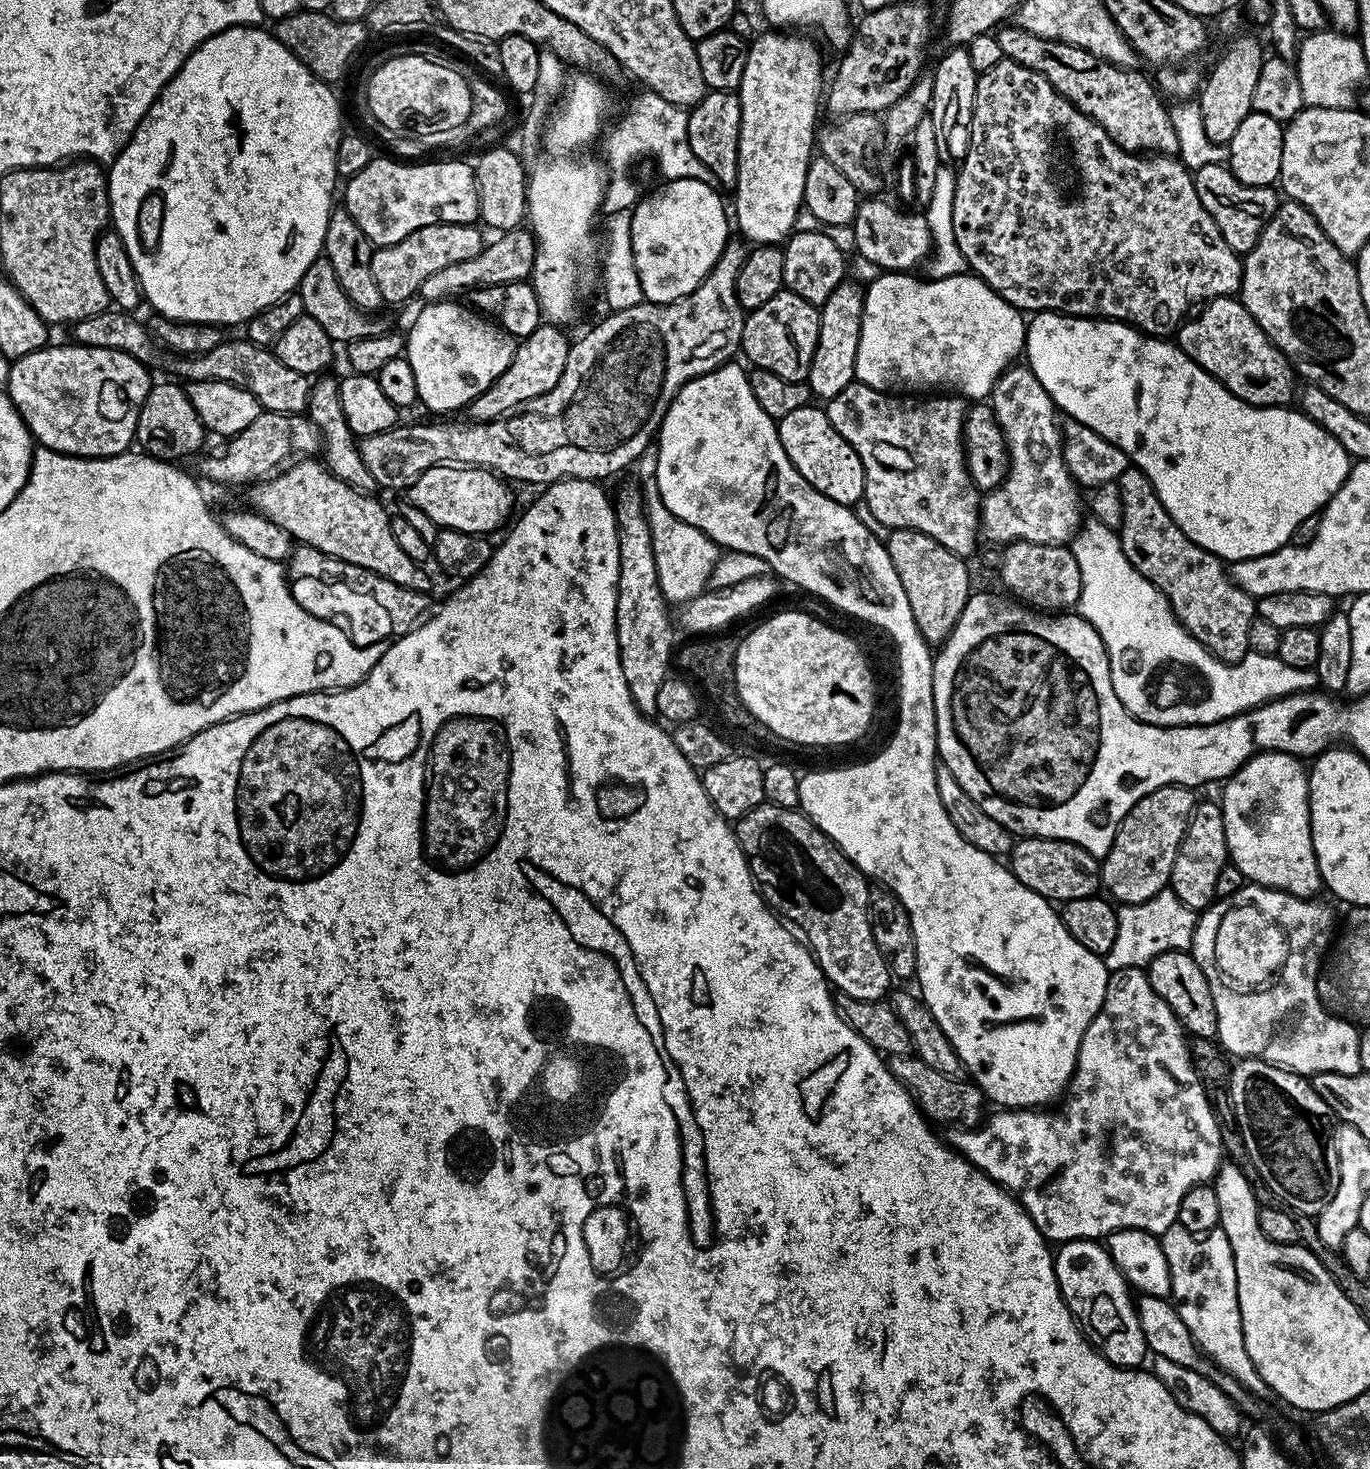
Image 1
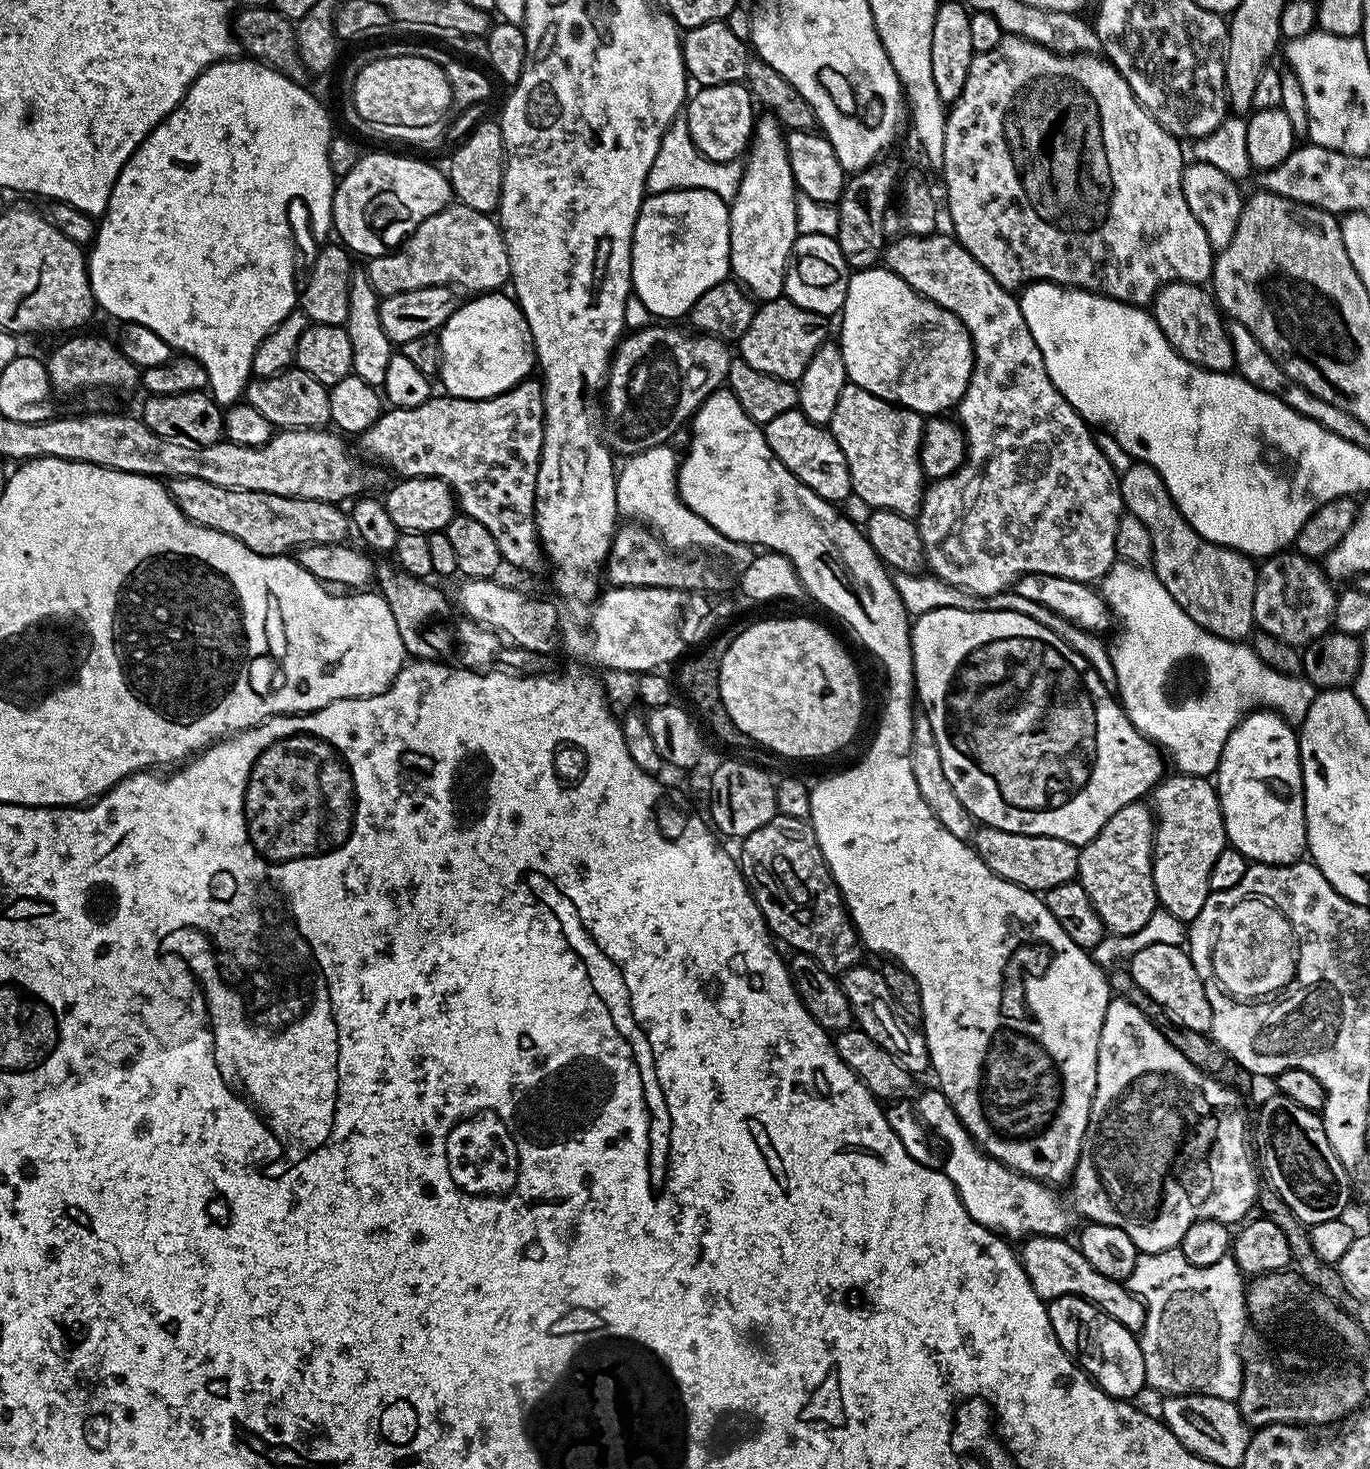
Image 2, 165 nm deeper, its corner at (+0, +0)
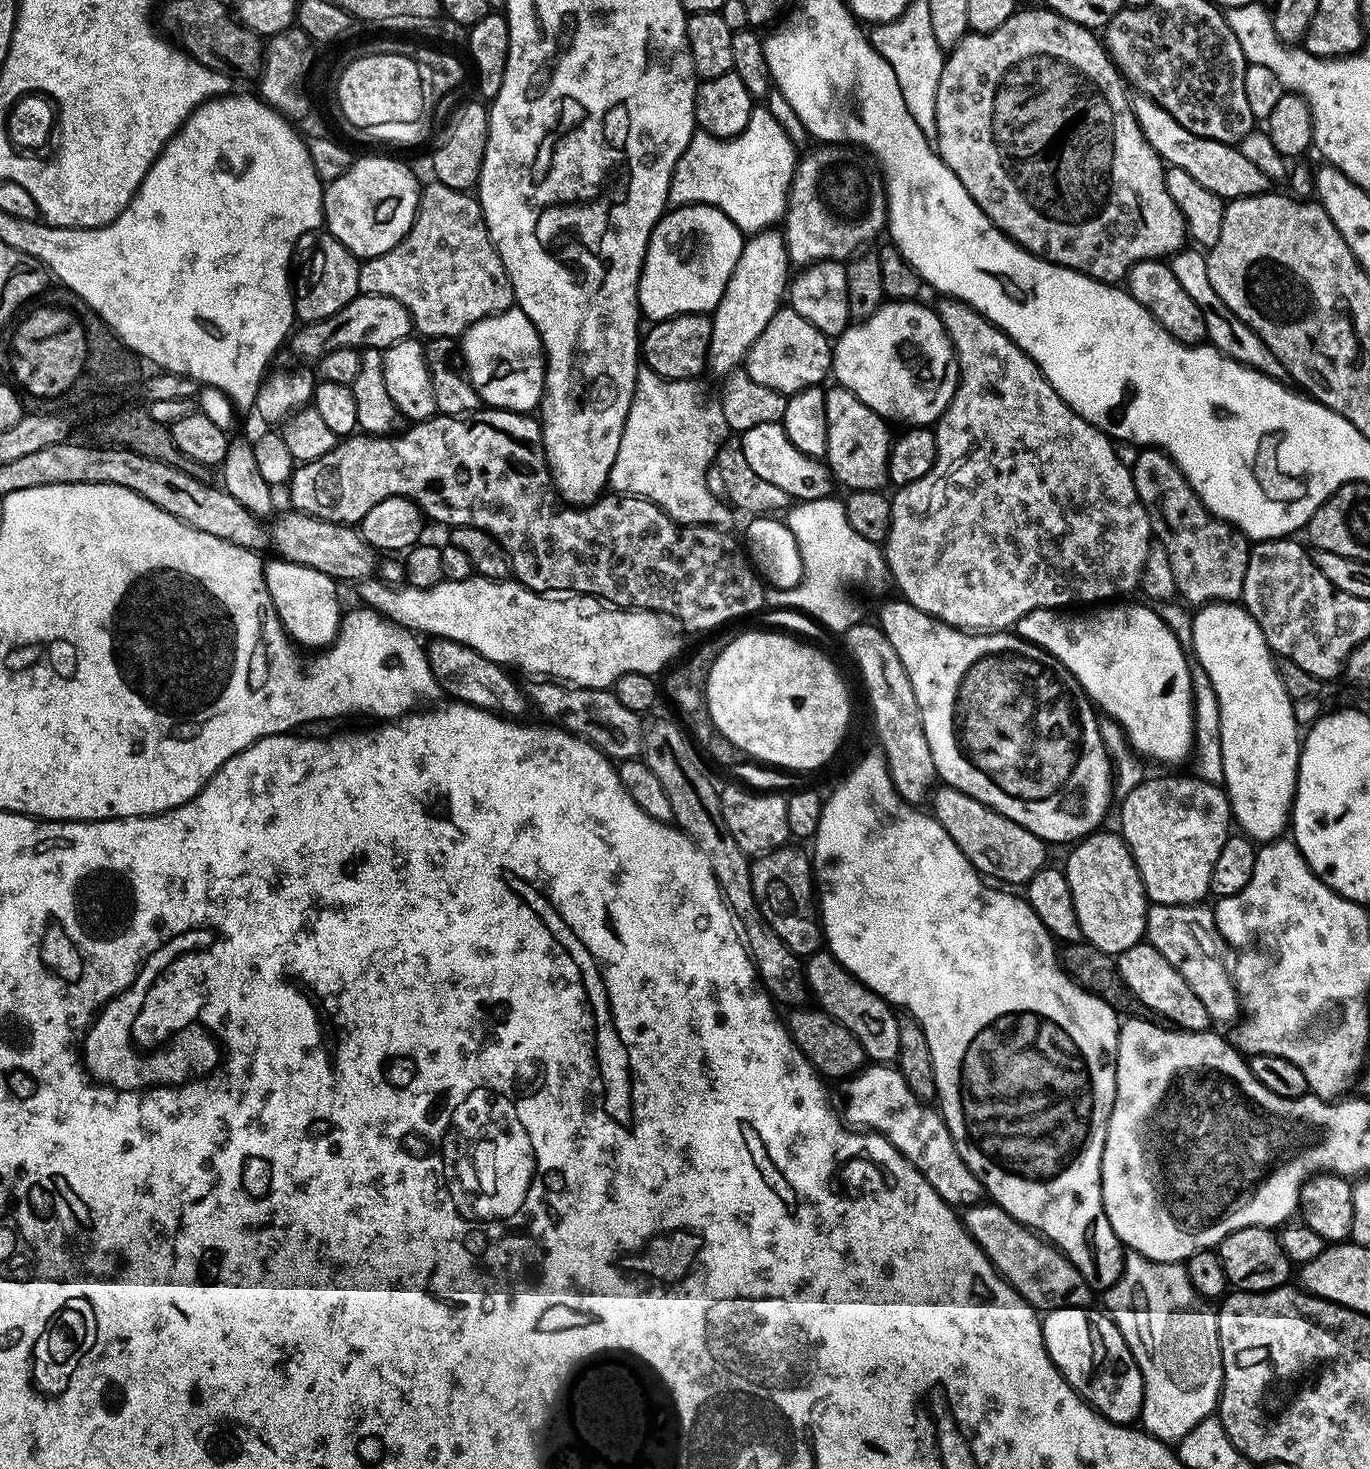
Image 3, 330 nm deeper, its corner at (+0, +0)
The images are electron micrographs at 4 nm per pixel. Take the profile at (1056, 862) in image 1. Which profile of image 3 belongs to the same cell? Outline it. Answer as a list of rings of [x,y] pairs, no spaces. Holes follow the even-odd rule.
[[[947,786],[937,787],[930,797],[930,812],[936,817],[942,830],[946,830],[950,838],[954,838],[954,846],[958,846],[962,854],[966,854],[977,872],[993,881],[1001,880],[996,881],[1001,885],[1027,885],[1028,880],[1034,878],[1034,874],[1038,874],[1038,870],[1042,870],[1049,863],[1049,845],[1046,841],[1026,830],[1026,826],[1018,826],[1018,822],[978,802],[978,798],[970,798],[970,794],[962,790]]]

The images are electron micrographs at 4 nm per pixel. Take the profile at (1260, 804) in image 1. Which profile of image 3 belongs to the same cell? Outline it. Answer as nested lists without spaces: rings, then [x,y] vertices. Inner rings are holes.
[[[1217,602],[1203,605],[1197,612],[1200,613],[1191,617],[1190,652],[1194,660],[1196,655],[1199,671],[1207,676],[1208,685],[1214,690],[1218,702],[1224,771],[1222,787],[1228,793],[1233,821],[1238,828],[1240,824],[1239,831],[1253,842],[1281,839],[1290,828],[1292,802],[1296,799],[1296,775],[1300,769],[1302,728],[1296,718],[1294,701],[1286,694],[1286,686],[1282,686],[1282,678],[1276,669],[1274,653],[1247,608],[1236,602]]]

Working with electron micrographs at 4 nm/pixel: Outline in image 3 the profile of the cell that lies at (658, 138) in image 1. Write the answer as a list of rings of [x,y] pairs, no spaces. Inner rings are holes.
[[[767,106],[753,107],[750,114],[750,122],[746,122],[746,130],[742,130],[737,136],[731,136],[728,140],[723,140],[717,136],[711,136],[709,132],[695,131],[690,138],[690,142],[686,146],[686,150],[682,154],[682,158],[678,158],[678,162],[674,166],[674,174],[670,182],[670,190],[668,191],[668,204],[672,208],[682,208],[685,204],[709,204],[718,210],[722,210],[722,214],[726,214],[726,218],[730,218],[730,222],[734,222],[734,226],[738,226],[740,231],[745,234],[755,234],[771,229],[775,222],[783,221],[784,213],[788,210],[788,191],[792,185],[792,176],[796,172],[798,163],[798,148],[792,143],[792,139],[786,134],[786,130],[782,130],[782,126],[778,122],[778,118],[774,118],[774,114],[770,114]]]

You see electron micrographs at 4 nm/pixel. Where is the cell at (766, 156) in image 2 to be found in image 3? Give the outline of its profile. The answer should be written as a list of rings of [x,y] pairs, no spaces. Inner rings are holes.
[[[765,230],[745,239],[742,254],[734,266],[734,274],[730,274],[730,282],[726,282],[726,290],[710,318],[712,334],[707,367],[712,368],[718,376],[728,375],[743,363],[748,348],[782,306],[790,284],[788,268],[788,251],[779,231]]]

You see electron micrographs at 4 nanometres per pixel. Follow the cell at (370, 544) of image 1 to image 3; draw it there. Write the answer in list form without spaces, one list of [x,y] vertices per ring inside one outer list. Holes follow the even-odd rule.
[[[432,638],[427,643],[430,670],[445,697],[487,712],[495,712],[501,718],[520,718],[524,711],[529,711],[530,701],[525,689],[512,681],[513,673],[507,667],[482,658],[482,654],[470,650],[470,646],[462,642]]]

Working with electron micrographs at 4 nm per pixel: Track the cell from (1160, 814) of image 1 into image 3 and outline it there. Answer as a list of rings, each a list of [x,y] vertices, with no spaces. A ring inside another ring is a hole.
[[[1097,830],[1073,843],[1072,853],[1068,861],[1062,864],[1062,870],[1066,874],[1066,882],[1070,882],[1081,937],[1115,958],[1145,939],[1150,901],[1123,836],[1115,831],[1104,831]]]

